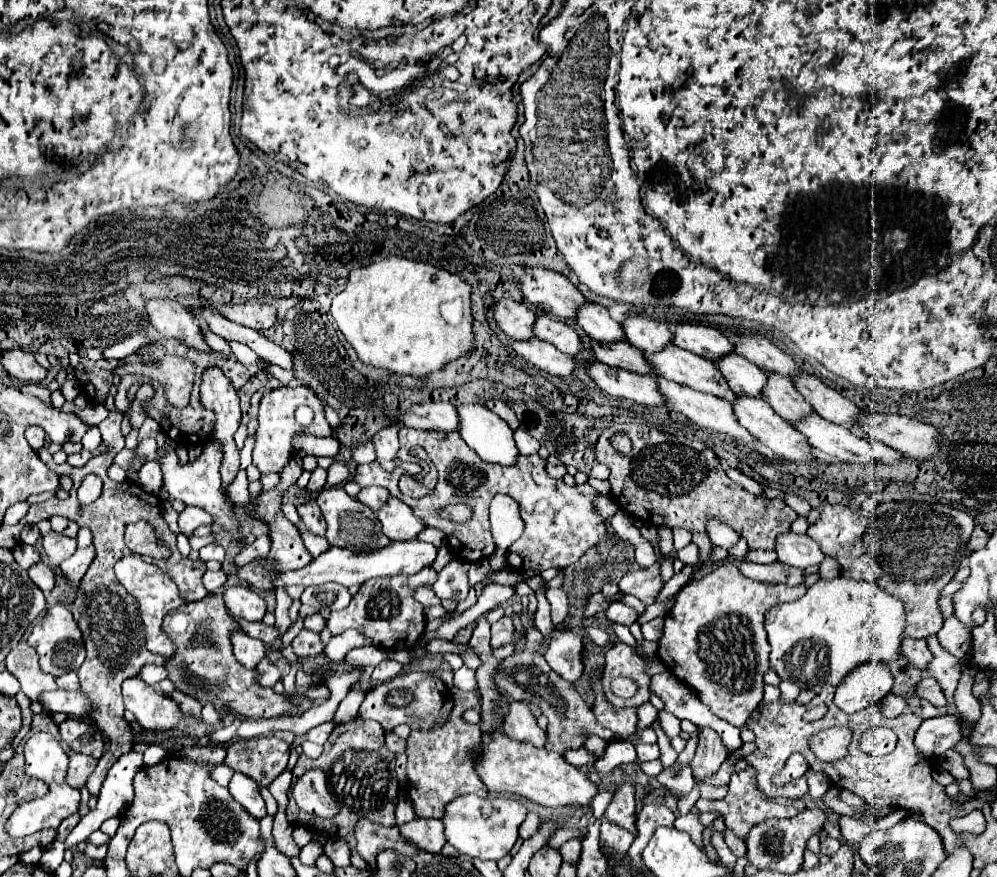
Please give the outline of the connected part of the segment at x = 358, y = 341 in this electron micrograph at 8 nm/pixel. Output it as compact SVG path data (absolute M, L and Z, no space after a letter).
M387 256L349 274L345 290L333 298L331 314L363 364L385 368L397 374L427 376L429 372L443 368L447 362L465 356L473 346L473 318L469 296L471 286L457 274L431 264Z

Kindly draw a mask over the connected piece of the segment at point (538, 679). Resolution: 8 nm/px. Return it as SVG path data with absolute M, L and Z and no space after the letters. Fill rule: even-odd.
M537 628L529 630L525 648L499 662L499 668L495 672L495 684L501 690L505 690L511 698L519 698L519 700L537 704L541 708L541 712L549 718L547 744L545 744L545 750L549 750L549 752L563 754L565 750L581 748L581 744L583 744L581 732L591 732L591 734L601 736L603 740L611 740L613 732L597 726L593 712L587 708L587 704L583 702L579 692L573 688L573 684L563 682L563 678L559 678L559 674L549 668L549 664L545 662L543 654L541 654L541 644L543 644L541 632Z

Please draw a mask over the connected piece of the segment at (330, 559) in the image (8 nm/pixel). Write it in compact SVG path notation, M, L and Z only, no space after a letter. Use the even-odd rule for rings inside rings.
M407 540L407 542L391 542L383 548L377 548L373 552L353 552L349 548L329 548L327 552L323 552L319 558L311 560L305 568L301 570L293 570L293 572L277 572L273 576L273 572L269 572L269 576L273 578L273 586L275 588L287 588L291 584L301 584L301 586L313 586L313 584L325 584L325 582L337 582L343 586L351 586L357 584L361 586L363 582L371 580L371 578L379 578L379 576L397 576L397 574L415 574L425 566L431 566L433 560L437 556L437 548L433 544L427 542L419 542L415 540Z

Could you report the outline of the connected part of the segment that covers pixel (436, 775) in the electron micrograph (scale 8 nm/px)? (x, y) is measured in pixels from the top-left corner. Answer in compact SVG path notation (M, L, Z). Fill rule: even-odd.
M451 688L453 708L447 716L447 724L439 724L439 728L431 728L431 732L413 730L407 738L407 780L409 780L409 798L413 798L413 808L417 818L443 818L443 808L463 796L475 794L485 798L487 786L475 772L475 762L467 754L469 748L479 744L479 728L473 728L463 720L463 712L471 710L479 704L479 690L463 692L459 688Z

